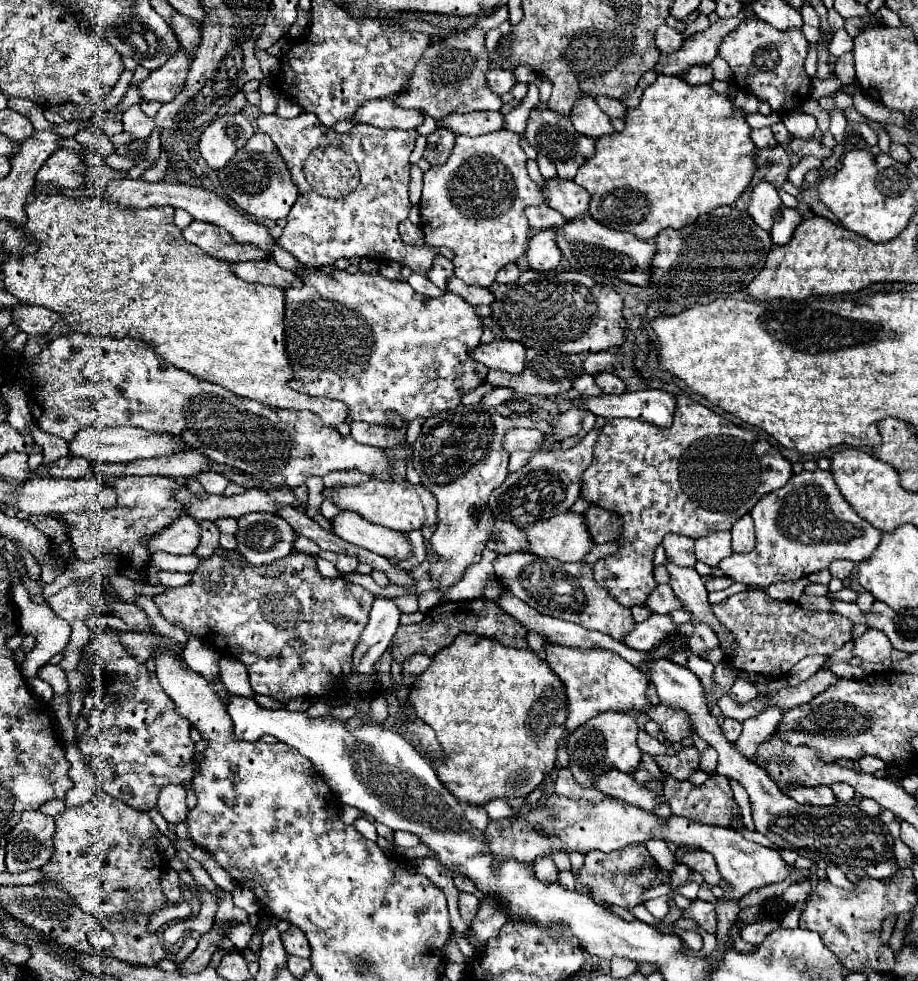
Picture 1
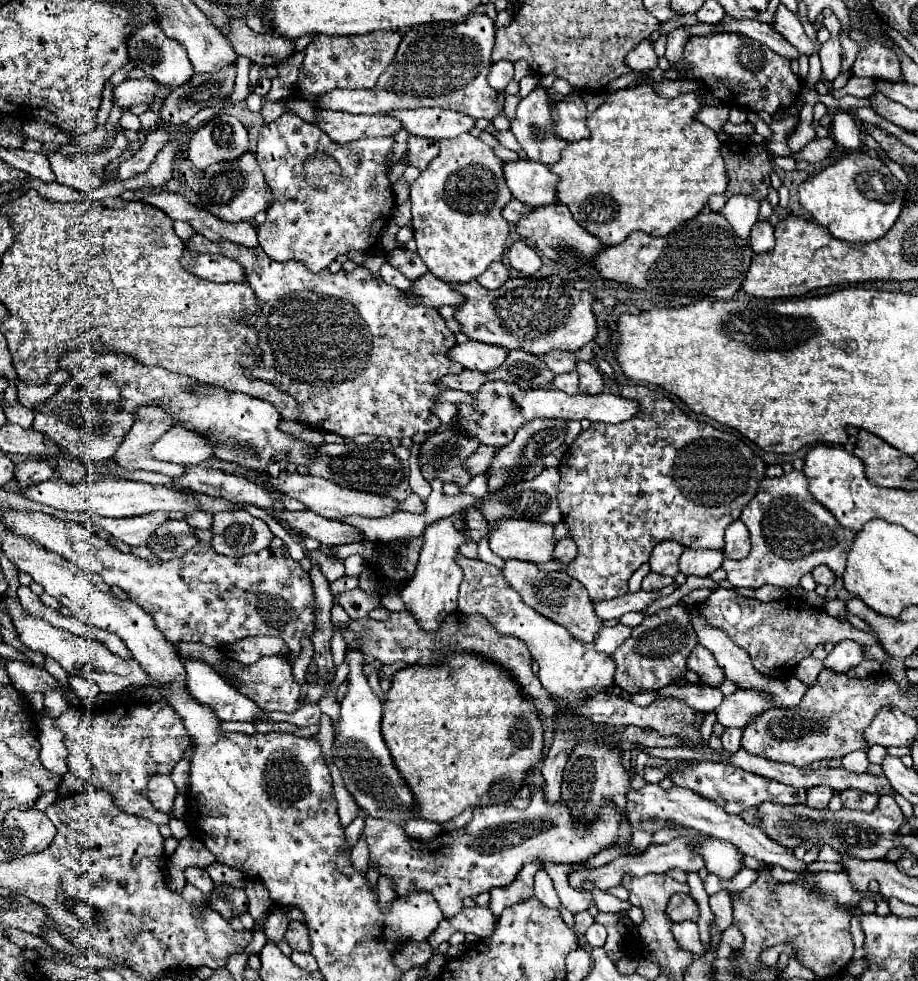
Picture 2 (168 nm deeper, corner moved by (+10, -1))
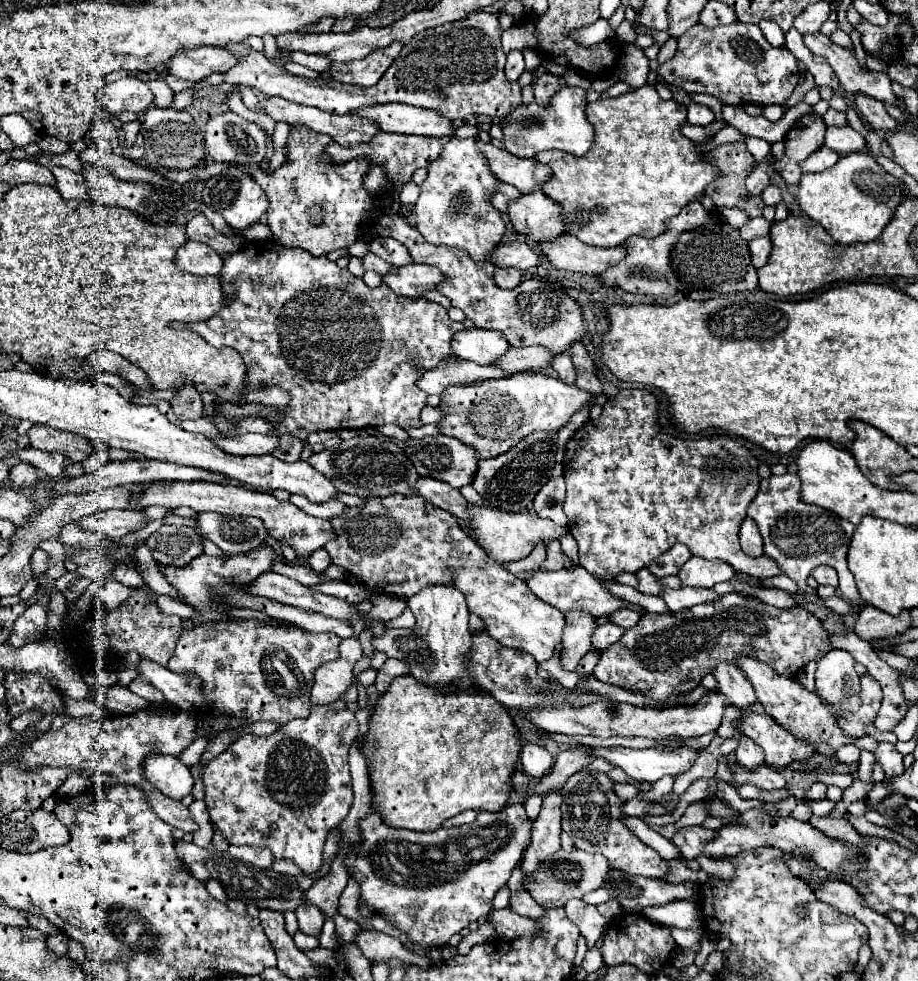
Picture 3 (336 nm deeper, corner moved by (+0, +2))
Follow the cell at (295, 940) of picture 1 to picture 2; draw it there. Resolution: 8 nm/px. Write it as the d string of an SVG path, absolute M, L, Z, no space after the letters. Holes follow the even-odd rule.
M290 922L284 938L290 944L290 948L296 952L308 952L310 950L308 948L308 932L304 932L302 922Z

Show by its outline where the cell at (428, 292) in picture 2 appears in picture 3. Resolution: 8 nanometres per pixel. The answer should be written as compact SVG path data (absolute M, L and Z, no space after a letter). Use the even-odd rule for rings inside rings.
M410 263L404 267L392 267L390 273L382 275L382 281L396 293L404 297L422 297L424 291L436 289L438 281L442 281L442 273L432 265Z

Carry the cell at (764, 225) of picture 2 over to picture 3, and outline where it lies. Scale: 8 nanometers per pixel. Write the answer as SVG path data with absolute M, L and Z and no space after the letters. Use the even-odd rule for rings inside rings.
M758 237L754 241L750 241L748 245L750 249L750 259L752 259L752 265L754 269L760 269L766 265L768 257L770 257L770 251L772 251L772 243L770 243L770 237Z

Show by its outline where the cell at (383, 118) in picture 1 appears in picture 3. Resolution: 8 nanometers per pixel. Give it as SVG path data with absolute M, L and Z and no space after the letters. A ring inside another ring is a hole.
M268 97L268 99L262 99L258 103L260 111L264 111L266 115L270 115L274 121L284 121L288 123L290 127L308 127L316 133L324 133L324 135L330 135L338 145L342 147L356 147L356 145L362 145L366 141L370 141L380 129L378 125L370 123L370 121L362 121L360 117L354 117L354 115L332 115L332 113L322 113L322 109L310 109L306 105L294 105L290 101L282 101L280 97Z

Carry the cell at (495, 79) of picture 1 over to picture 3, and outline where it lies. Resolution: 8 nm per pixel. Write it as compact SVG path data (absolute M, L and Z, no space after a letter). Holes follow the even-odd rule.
M510 51L508 53L508 61L506 61L506 77L510 81L518 81L518 77L526 71L524 67L524 57L522 51Z

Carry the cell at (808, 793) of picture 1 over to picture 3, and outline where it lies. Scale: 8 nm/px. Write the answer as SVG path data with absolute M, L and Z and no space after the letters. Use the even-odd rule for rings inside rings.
M584 747L594 757L606 759L612 767L620 767L634 781L658 781L664 775L680 775L692 767L698 751L690 747L680 749L626 749L626 747Z

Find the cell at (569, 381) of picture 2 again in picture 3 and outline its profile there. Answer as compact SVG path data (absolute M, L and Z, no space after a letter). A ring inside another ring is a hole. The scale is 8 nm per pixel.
M564 351L564 353L558 353L554 357L554 371L558 373L558 377L564 381L564 383L574 383L576 381L576 373L574 373L574 365L570 361L570 355Z

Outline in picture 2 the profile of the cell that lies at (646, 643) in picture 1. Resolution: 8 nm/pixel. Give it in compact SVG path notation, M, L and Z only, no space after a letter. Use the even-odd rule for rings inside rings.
M616 624L612 628L604 628L604 632L600 632L594 644L596 648L600 648L600 652L608 652L612 656L624 644L624 640L628 640L630 632L632 632L632 626Z

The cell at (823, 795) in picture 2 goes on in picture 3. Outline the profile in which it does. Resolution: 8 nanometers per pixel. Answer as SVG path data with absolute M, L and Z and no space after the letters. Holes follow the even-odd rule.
M812 783L812 787L804 793L802 801L822 801L826 799L826 785L824 783Z

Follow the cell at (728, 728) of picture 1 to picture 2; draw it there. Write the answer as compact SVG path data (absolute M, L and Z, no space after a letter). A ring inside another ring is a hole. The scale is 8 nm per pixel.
M726 728L720 736L722 746L730 752L736 752L740 748L740 738L742 738L742 730L740 728Z

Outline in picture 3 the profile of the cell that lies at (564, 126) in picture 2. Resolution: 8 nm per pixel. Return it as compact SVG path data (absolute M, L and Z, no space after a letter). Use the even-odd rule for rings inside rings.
M562 87L558 93L554 93L548 101L548 105L536 105L536 101L528 105L518 105L514 111L510 111L508 117L500 121L502 133L504 133L504 149L516 157L536 157L540 151L558 149L572 155L584 155L594 139L594 129L588 125L584 109L586 109L586 91L580 87Z

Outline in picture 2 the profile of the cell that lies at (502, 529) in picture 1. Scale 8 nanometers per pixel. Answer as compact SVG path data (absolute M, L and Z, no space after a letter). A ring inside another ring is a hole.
M476 508L466 510L466 520L468 520L468 528L470 528L470 538L474 542L480 542L492 534L492 524L488 520L484 520L484 516Z

